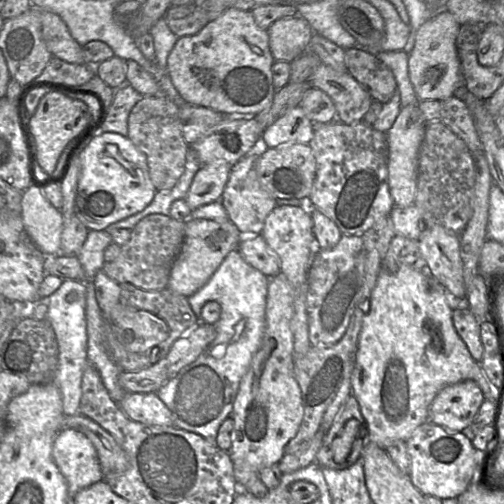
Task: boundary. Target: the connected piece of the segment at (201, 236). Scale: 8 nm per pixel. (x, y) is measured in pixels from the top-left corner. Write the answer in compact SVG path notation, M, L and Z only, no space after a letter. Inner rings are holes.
M206 219L185 220L184 241L171 268L167 288L187 298L193 295L208 282L227 254L238 248L242 236L231 221L218 223Z

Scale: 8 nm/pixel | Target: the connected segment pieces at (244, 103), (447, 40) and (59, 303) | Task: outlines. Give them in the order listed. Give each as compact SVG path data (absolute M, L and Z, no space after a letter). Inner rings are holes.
M231 6L198 33L178 38L167 57L167 74L187 104L207 107L228 117L255 117L263 113L273 100L276 91L272 78L274 62L268 32L256 24L251 11Z
M443 10L417 30L414 47L408 56L408 72L420 101L445 101L454 95L458 86L463 84L461 63L456 48L460 26L448 10Z
M63 279L60 287L48 296L48 311L46 319L53 327L59 348L58 367L53 382L59 388L62 396L64 415L79 413L82 395L82 376L87 361L87 325L85 318L86 286L83 282ZM75 292L77 299L73 303L66 301L66 296Z

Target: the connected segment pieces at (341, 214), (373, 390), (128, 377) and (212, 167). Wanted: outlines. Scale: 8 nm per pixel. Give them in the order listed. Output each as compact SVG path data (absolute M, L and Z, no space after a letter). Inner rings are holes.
M332 121L314 125L314 137L309 145L316 160L316 177L308 207L314 207L332 220L342 235L362 235L380 218L389 216L394 203L389 191L386 133L374 130L364 122L344 124Z
M401 267L397 272L381 271L376 280L375 287L371 293L370 300L367 304L367 313L363 318L361 331L358 337L358 345L355 354L355 363L351 373L352 395L356 398L362 416L365 419L367 427L367 441L373 442L378 446L386 449L396 440L407 441L414 431L421 425L428 422L428 409L440 390L444 387L458 383L464 380L475 381L483 392L484 398L496 402L497 387L491 384L485 377L480 363L476 362L469 353L469 350L463 340L458 335L452 321L452 309L450 307L452 294L445 287L439 285L431 278L427 271L417 271L410 267Z
M166 358L140 371L123 371L118 377L119 385L126 392L156 393L169 380Z
M216 161L199 168L184 198L191 211L221 199L231 166L226 161Z

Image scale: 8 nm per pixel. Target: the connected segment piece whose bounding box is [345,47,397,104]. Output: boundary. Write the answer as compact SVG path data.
M351 47L345 50L346 69L374 101L387 103L397 84L392 71L376 55Z

